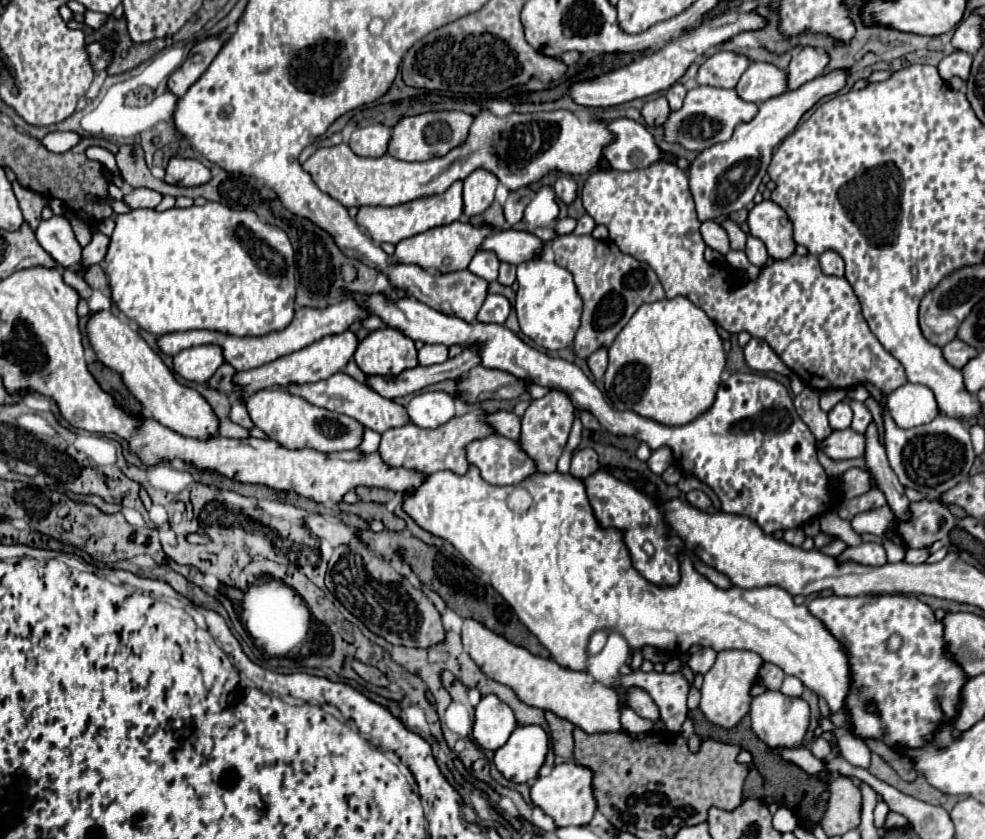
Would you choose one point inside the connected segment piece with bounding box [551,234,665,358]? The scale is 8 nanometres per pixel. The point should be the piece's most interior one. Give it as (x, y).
(612, 285)

